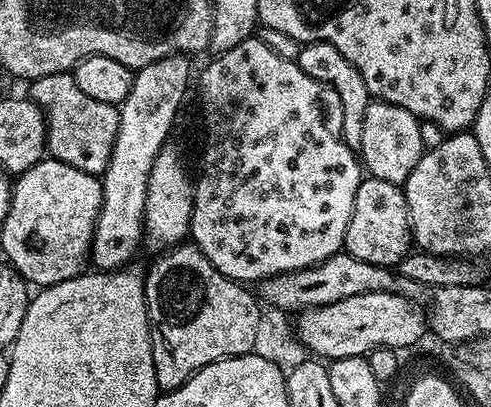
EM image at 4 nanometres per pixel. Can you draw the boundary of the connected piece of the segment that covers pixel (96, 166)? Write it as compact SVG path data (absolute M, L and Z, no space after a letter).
M70 72L40 76L33 79L29 86L29 97L42 109L46 117L46 148L49 157L60 160L64 164L72 164L72 168L80 168L80 172L99 176L105 174L120 128L119 107L112 102L92 100L92 96L88 96L88 92L83 92L80 84L76 84L73 73Z

